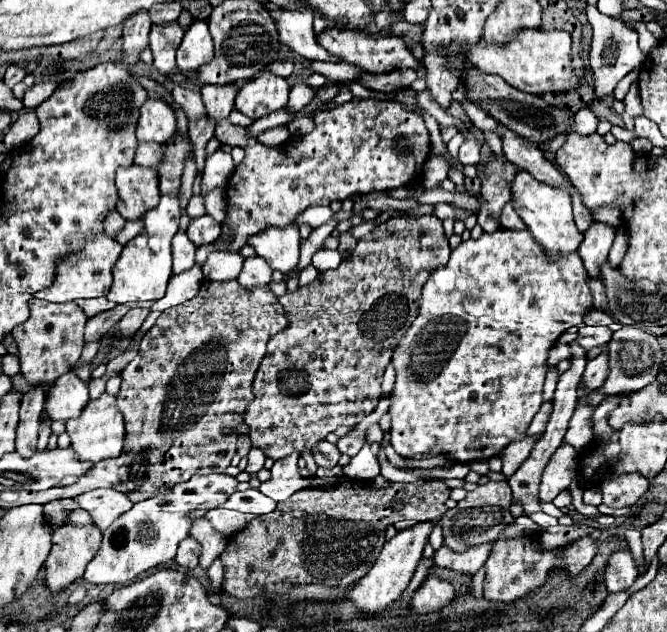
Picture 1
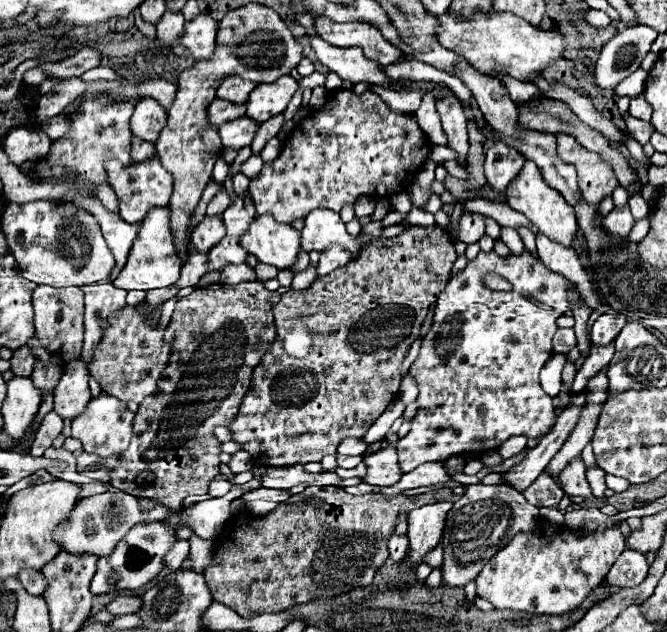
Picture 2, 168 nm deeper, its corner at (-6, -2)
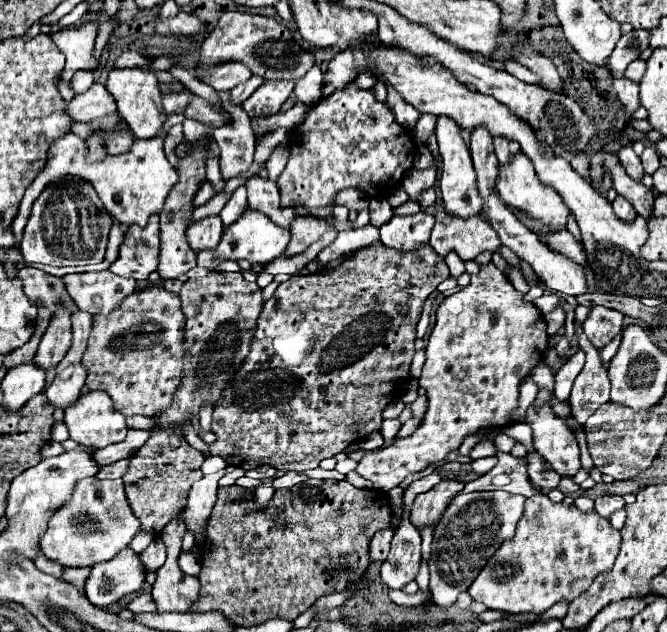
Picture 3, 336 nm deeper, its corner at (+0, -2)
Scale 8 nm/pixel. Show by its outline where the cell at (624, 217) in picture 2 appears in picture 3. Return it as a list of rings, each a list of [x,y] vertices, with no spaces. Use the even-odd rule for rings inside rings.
[[[617,195],[617,199],[611,203],[613,205],[613,211],[615,211],[615,215],[621,219],[621,221],[633,221],[635,217],[637,217],[637,211],[633,211],[633,205],[627,201],[627,199],[623,199],[621,195]]]

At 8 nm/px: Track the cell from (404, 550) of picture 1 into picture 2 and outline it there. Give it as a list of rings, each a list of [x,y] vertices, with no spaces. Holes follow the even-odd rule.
[[[453,499],[421,505],[409,513],[409,549],[411,563],[419,565],[423,557],[439,545],[445,527],[445,515],[453,507]]]

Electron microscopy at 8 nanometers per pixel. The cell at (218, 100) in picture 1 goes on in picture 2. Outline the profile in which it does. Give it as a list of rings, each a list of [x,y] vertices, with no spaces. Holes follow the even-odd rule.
[[[229,75],[217,87],[217,97],[219,99],[227,99],[227,101],[237,103],[237,105],[243,105],[253,89],[255,89],[255,83],[245,81],[239,75]]]

